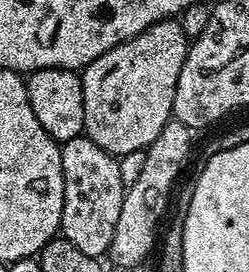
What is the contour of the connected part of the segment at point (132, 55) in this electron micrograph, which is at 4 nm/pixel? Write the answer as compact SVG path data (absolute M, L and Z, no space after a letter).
M174 18L155 22L135 34L135 38L117 44L107 50L107 54L99 54L99 58L80 73L84 135L95 142L95 146L118 158L149 148L173 115L175 86L190 43L180 19Z

